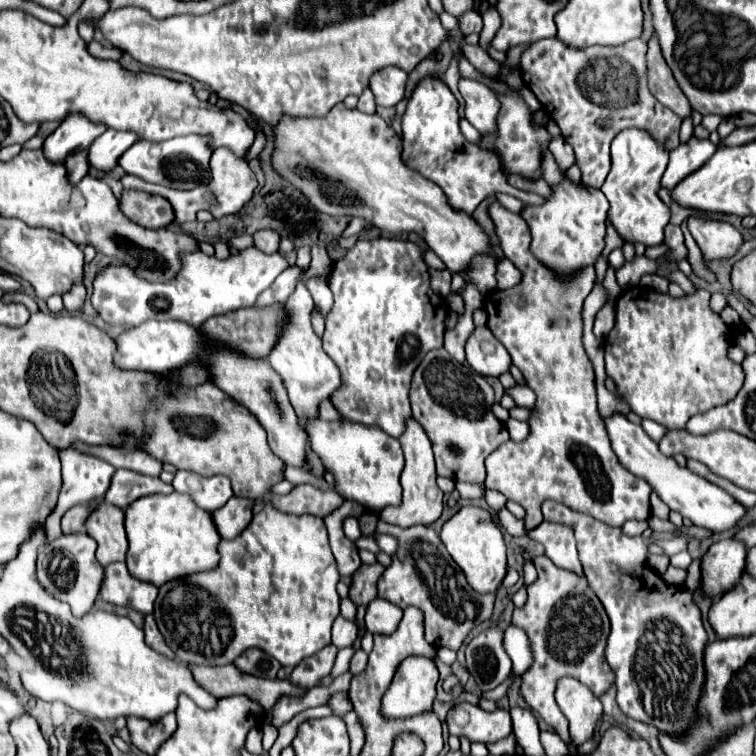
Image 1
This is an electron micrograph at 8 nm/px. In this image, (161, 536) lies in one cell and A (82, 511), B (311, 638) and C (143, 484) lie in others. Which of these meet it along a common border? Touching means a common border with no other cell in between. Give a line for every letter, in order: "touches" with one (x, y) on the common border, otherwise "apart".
A: apart
B: touches (197, 571)
C: touches (148, 494)

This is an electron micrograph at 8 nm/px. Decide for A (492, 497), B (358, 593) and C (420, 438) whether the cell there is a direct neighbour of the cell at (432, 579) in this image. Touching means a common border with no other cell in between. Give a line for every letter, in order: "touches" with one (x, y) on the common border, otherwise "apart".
A: apart
B: touches (377, 581)
C: touches (406, 527)

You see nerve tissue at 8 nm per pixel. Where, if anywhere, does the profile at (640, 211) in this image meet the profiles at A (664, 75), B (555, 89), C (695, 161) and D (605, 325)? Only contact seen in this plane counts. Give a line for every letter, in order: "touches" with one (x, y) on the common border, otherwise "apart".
A: apart
B: touches (619, 133)
C: touches (665, 169)
D: apart

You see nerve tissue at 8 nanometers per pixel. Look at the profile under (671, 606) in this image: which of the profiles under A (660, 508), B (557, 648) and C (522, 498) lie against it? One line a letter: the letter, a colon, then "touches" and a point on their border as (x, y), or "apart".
A: apart
B: touches (609, 626)
C: touches (576, 511)

